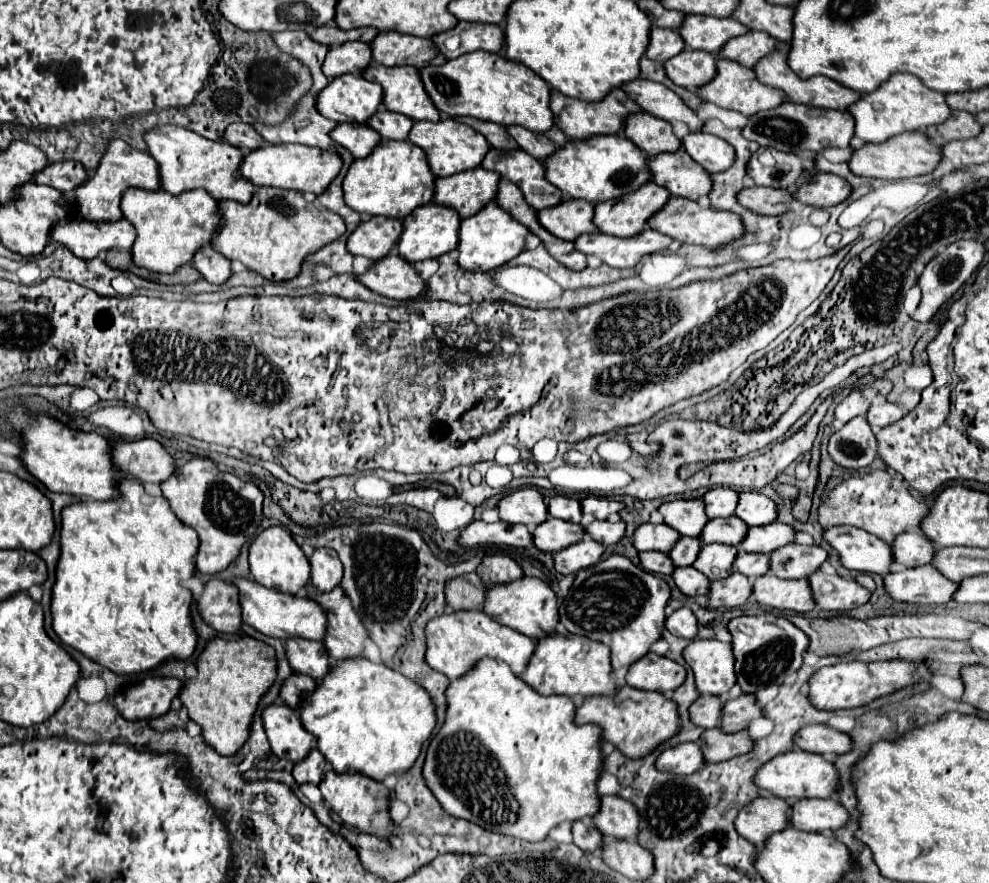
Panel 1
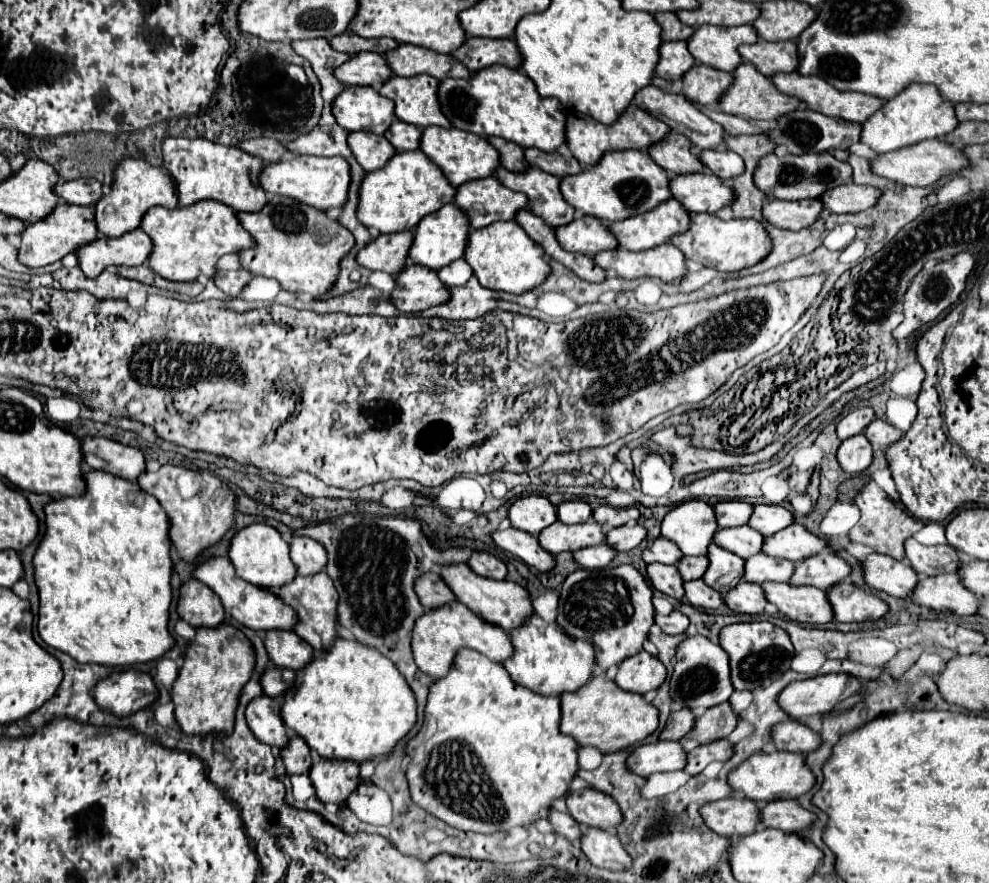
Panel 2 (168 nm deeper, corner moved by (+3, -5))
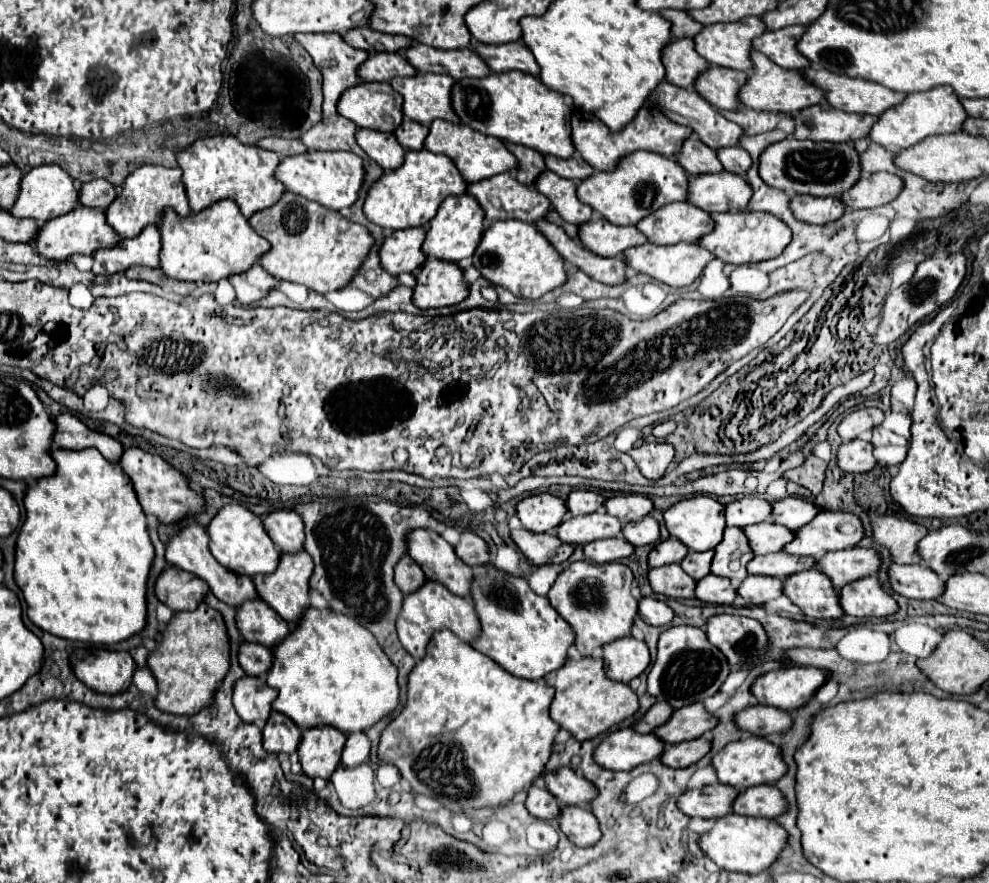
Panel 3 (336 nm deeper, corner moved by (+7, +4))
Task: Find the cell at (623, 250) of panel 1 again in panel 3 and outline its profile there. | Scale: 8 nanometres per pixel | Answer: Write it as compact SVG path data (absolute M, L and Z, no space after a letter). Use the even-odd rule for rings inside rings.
M643 244L643 246L635 246L635 248L629 248L627 250L627 264L631 268L635 268L637 272L643 272L643 274L649 274L651 278L667 284L667 286L673 286L673 288L683 288L683 286L689 286L693 284L703 268L707 266L707 262L711 262L715 256L711 252L707 252L705 248L697 246L697 244L675 244L675 246L657 246L657 244Z

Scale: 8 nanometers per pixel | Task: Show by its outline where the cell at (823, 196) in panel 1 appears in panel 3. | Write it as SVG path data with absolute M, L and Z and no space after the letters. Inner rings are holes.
M877 172L863 176L853 188L841 194L841 202L849 210L857 208L877 208L901 194L903 190L903 180L895 174L889 172Z

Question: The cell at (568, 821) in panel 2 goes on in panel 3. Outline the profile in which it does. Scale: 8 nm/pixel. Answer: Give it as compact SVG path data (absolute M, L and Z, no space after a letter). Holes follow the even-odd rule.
M531 786L527 790L527 800L525 800L525 808L529 810L529 814L541 818L541 820L551 820L551 818L557 818L561 808L557 804L557 800L553 798L553 794L549 794L547 790L543 788L537 788L537 786Z

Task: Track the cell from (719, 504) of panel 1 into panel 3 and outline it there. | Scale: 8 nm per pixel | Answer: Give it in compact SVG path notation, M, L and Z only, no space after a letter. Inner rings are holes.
M747 496L747 498L727 504L725 518L727 518L727 526L743 528L749 524L759 524L759 522L771 520L771 504L763 498Z

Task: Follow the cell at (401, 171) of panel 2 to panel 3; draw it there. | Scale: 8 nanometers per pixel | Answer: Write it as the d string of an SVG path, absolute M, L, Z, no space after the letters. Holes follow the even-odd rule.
M409 150L405 156L403 166L397 170L383 174L381 180L377 180L365 200L365 216L389 230L405 230L405 228L415 228L415 226L425 226L429 220L435 218L439 204L447 196L461 196L467 192L467 182L459 174L457 166L453 160L445 154L433 154L429 150Z

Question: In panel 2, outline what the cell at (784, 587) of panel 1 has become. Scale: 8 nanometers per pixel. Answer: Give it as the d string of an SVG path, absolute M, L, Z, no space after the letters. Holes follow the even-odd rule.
M763 583L761 587L765 599L793 621L821 625L833 619L827 593L817 587L793 587L789 583Z

